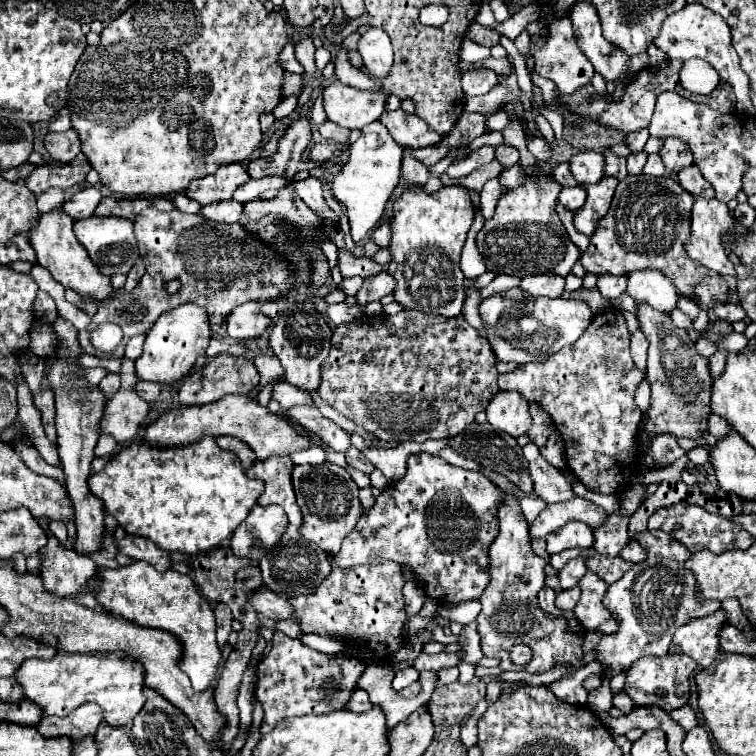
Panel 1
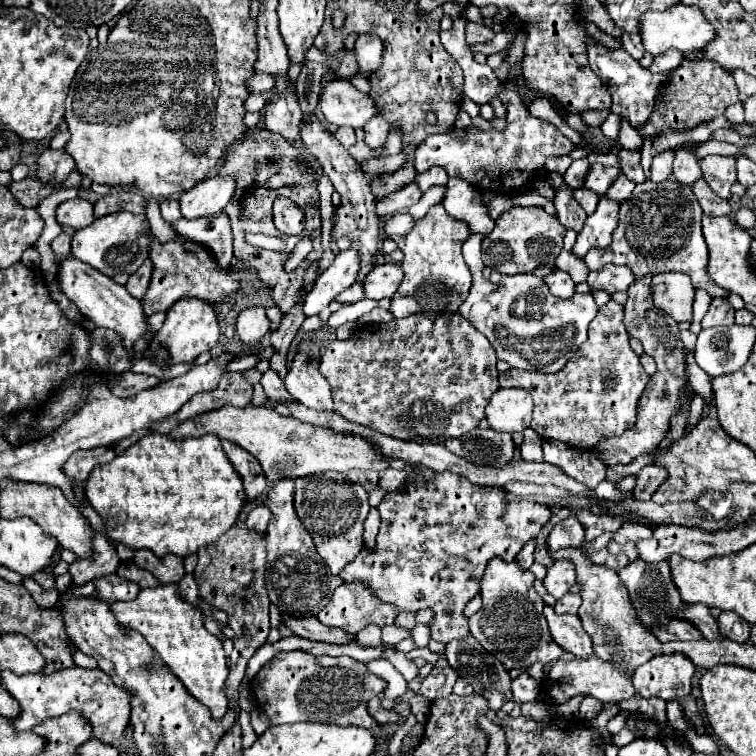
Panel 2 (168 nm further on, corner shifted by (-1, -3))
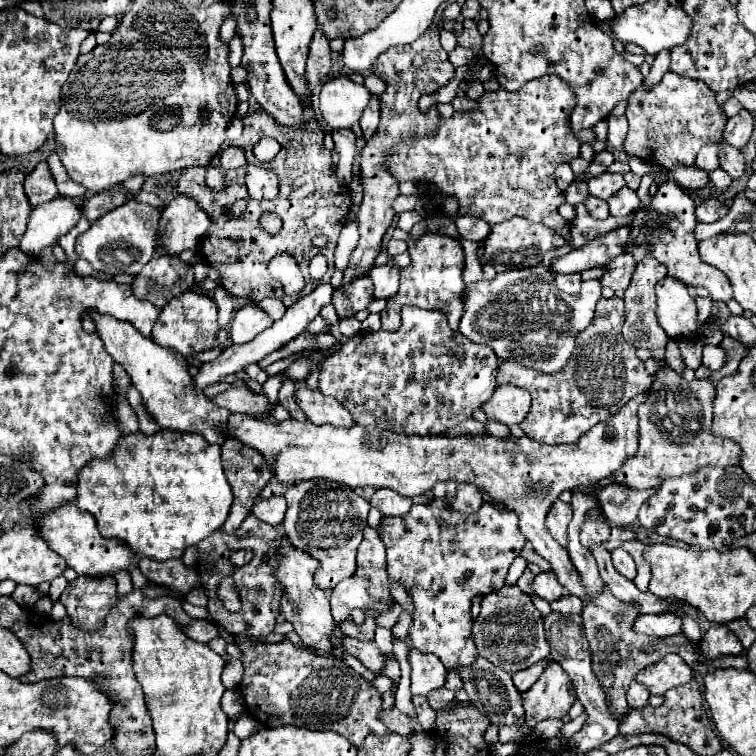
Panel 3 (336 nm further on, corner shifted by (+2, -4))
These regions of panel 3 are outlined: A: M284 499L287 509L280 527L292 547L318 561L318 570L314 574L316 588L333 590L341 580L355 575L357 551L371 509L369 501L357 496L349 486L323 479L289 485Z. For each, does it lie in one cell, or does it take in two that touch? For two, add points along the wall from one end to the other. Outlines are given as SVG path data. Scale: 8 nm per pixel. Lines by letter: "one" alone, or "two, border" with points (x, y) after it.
A: one

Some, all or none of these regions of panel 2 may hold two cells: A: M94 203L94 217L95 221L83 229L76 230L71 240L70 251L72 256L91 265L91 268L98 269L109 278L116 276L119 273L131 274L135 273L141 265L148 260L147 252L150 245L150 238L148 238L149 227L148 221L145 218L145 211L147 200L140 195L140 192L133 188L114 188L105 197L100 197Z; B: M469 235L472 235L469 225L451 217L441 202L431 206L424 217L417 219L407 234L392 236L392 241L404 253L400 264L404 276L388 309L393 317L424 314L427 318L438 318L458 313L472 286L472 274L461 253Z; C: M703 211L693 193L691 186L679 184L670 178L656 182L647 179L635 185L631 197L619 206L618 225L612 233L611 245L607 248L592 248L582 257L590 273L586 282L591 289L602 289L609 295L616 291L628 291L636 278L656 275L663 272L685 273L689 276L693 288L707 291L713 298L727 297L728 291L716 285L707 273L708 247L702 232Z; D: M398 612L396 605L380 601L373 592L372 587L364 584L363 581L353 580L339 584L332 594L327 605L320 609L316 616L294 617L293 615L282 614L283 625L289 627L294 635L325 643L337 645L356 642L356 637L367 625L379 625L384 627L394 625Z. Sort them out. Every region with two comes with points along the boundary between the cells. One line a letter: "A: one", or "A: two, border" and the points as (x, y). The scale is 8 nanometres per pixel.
A: two, border (143, 214), (119, 210), (95, 218)
B: one
C: two, border (590, 271), (597, 270), (608, 263), (620, 264), (624, 265), (636, 277)
D: two, border (316, 616), (327, 625), (355, 634)

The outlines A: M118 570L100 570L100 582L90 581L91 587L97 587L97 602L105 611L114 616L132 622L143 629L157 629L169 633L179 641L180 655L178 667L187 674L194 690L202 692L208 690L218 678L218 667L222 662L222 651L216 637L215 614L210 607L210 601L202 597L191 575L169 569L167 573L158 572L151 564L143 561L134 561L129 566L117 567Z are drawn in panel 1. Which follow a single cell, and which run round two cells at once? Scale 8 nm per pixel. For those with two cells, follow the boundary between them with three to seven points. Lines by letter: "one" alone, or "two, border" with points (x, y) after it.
A: one

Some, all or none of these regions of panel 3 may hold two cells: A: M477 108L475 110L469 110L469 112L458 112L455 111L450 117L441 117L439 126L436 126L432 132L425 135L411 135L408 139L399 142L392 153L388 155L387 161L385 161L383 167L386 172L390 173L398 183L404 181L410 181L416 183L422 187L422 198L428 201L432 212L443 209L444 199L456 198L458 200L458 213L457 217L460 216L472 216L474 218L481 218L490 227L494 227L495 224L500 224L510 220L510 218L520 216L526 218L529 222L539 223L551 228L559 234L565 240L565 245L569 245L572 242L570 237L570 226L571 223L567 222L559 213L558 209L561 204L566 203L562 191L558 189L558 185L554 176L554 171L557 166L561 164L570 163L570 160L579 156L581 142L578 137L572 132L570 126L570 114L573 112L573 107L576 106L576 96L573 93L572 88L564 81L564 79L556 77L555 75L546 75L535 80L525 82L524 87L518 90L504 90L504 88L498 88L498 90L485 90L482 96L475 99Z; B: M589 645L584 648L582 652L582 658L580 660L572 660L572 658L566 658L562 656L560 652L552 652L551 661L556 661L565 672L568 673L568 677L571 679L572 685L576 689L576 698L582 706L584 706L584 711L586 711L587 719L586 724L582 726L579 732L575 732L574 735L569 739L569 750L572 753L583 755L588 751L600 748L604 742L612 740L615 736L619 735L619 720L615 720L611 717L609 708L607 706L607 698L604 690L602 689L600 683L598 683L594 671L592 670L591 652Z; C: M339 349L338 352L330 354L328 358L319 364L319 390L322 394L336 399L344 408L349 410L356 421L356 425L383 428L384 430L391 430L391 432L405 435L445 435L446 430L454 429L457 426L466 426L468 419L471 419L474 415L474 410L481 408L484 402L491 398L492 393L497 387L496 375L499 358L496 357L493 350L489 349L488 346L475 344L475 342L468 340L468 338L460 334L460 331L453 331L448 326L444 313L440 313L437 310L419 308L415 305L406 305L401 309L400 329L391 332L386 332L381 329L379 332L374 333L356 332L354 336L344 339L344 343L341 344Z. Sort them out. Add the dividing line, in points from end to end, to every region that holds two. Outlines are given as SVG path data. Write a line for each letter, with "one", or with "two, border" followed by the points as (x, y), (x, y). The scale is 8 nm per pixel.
A: one
B: one
C: one

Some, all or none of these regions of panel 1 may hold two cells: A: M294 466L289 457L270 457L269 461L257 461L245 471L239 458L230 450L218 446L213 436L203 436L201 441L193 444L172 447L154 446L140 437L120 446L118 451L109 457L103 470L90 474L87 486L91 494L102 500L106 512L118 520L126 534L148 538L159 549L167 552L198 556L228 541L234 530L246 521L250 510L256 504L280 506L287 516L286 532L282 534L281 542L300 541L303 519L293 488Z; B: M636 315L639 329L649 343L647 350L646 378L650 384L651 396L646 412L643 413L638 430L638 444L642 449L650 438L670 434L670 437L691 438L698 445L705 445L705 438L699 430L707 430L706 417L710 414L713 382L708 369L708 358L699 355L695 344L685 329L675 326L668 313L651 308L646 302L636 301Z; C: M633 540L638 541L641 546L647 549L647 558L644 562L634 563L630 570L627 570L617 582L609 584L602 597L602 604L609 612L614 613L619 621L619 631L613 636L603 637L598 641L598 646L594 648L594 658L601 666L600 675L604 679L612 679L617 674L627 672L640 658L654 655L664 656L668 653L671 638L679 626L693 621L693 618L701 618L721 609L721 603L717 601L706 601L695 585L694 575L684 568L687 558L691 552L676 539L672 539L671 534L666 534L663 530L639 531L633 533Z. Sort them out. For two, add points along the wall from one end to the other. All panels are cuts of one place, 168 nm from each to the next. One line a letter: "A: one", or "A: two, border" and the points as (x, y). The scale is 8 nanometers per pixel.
A: two, border (245, 471), (249, 477), (258, 478), (262, 483), (262, 490), (256, 500), (257, 503)
B: one
C: one

